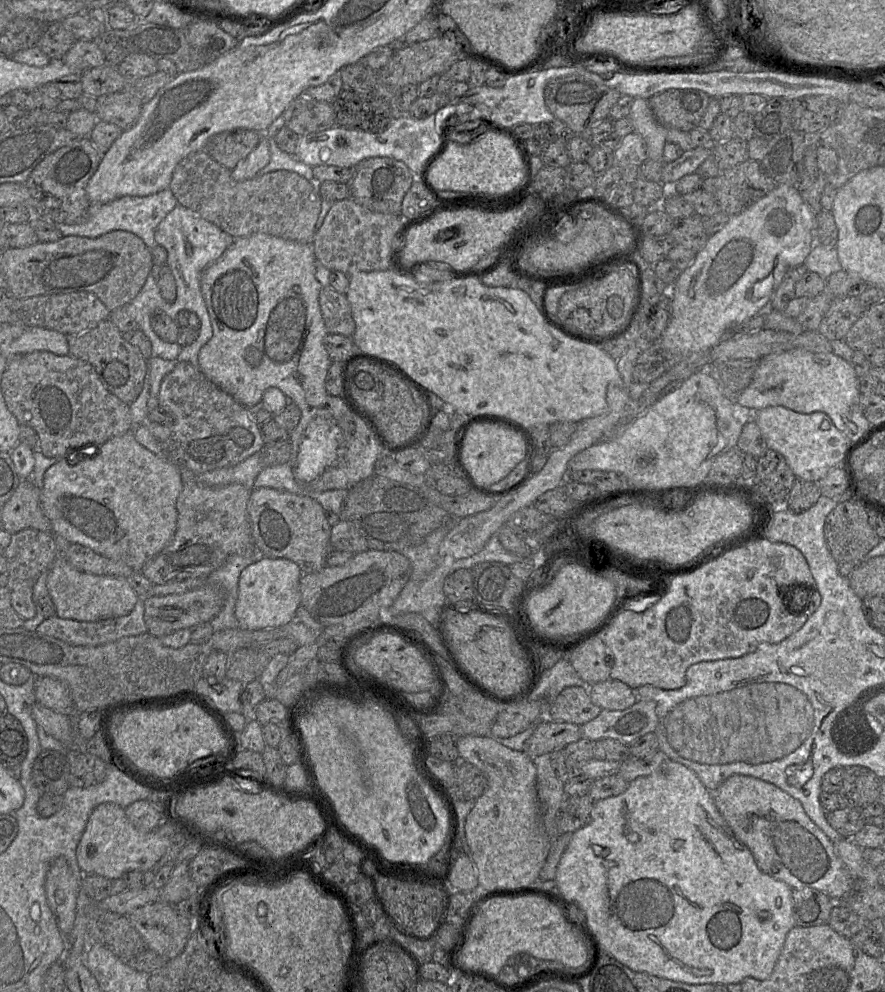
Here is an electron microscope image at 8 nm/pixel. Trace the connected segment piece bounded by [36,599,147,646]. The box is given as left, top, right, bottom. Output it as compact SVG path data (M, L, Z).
M139 599L135 608L126 616L85 622L55 615L44 619L36 632L77 646L98 646L123 637L145 634L147 627L143 599Z

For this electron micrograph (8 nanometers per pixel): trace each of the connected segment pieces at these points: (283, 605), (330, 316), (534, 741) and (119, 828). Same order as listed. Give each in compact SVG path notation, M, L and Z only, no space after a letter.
M262 557L248 565L241 572L238 583L234 612L238 621L238 629L278 628L294 621L295 612L301 605L299 590L301 575L299 566L285 558Z
M324 286L319 294L319 304L328 334L353 336L355 322L346 294Z
M543 719L525 742L523 752L534 759L555 750L563 750L568 744L576 742L580 738L580 725Z
M102 803L91 813L76 849L76 859L83 873L96 873L109 879L127 871L146 872L168 851L170 840L156 830L140 833L128 820L125 809L113 803Z

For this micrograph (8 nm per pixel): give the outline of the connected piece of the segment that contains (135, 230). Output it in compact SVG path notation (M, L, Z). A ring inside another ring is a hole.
M169 189L148 196L122 196L106 203L91 202L88 217L82 223L55 225L63 236L96 238L113 230L128 231L140 237L151 250L157 245L154 235L158 225L177 205L178 201Z

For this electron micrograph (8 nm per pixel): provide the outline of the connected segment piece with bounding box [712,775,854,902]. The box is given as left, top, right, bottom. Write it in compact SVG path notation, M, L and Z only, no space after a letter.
M732 775L712 792L715 805L734 836L751 852L758 868L792 889L812 888L841 901L851 889L854 877L835 852L834 843L805 813L801 803L785 791L763 780Z

